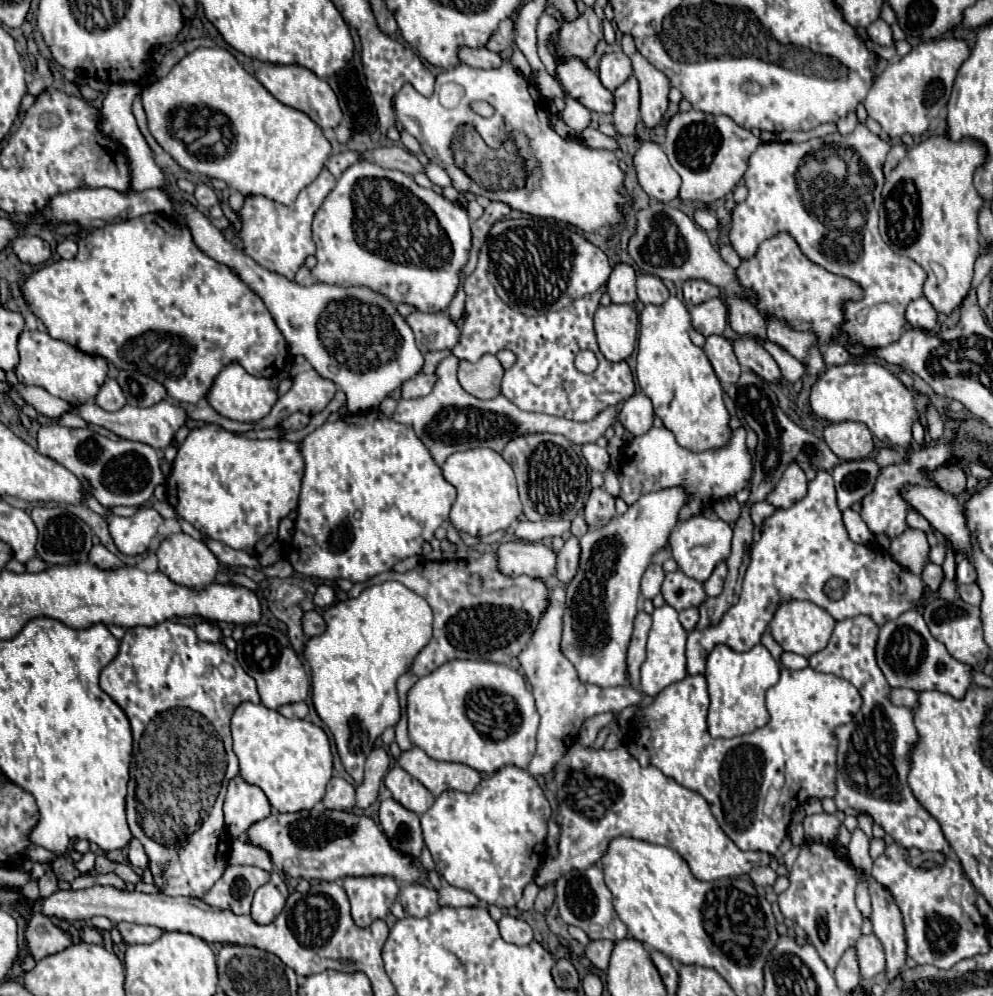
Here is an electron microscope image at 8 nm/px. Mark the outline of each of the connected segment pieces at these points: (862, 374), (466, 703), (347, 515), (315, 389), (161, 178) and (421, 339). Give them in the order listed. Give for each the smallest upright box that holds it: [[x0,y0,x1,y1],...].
[[809,362,919,452],[407,660,539,774],[285,410,455,582],[253,370,337,430],[99,82,166,192],[405,310,459,352]]

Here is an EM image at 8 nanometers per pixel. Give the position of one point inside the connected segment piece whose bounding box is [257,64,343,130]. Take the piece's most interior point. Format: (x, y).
(296, 86)

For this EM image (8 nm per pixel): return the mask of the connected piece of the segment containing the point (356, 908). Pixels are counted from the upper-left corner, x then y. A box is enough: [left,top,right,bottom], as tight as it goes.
[343,876,399,928]

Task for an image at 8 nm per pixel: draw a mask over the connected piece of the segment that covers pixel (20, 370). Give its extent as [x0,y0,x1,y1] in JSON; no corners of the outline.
[15,330,107,402]

